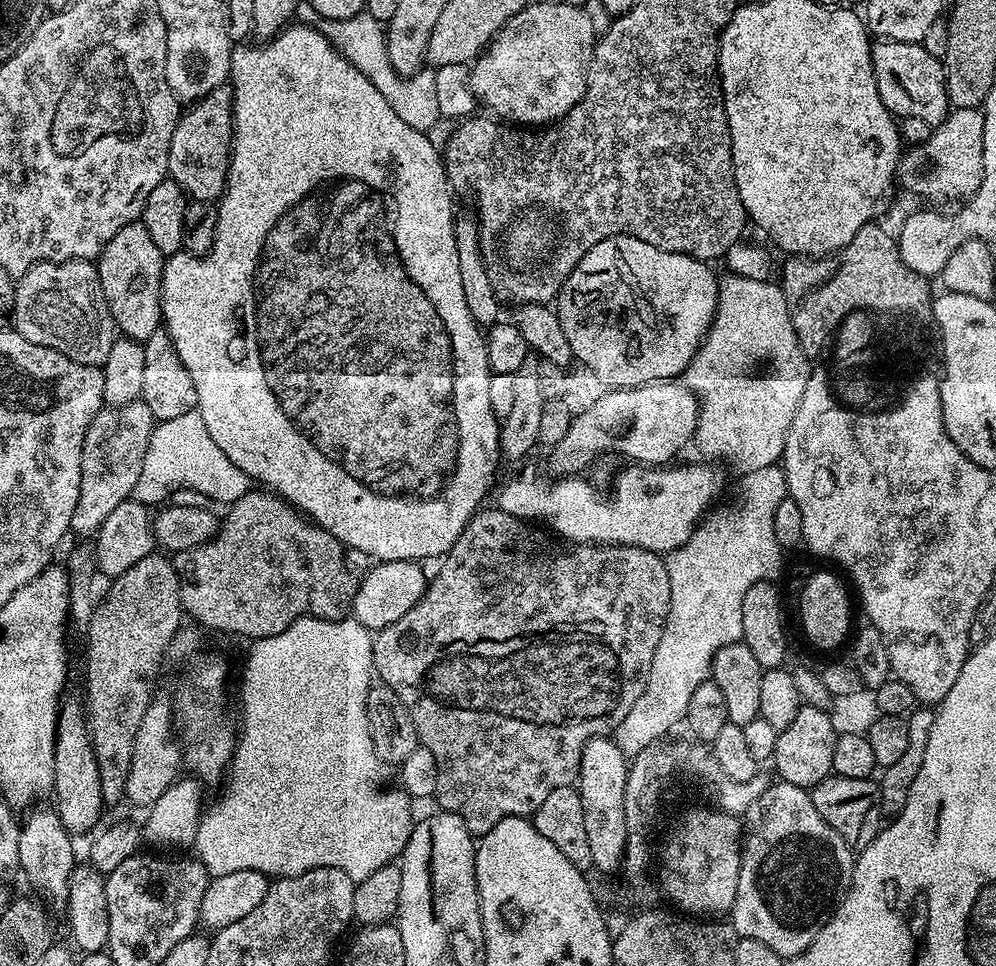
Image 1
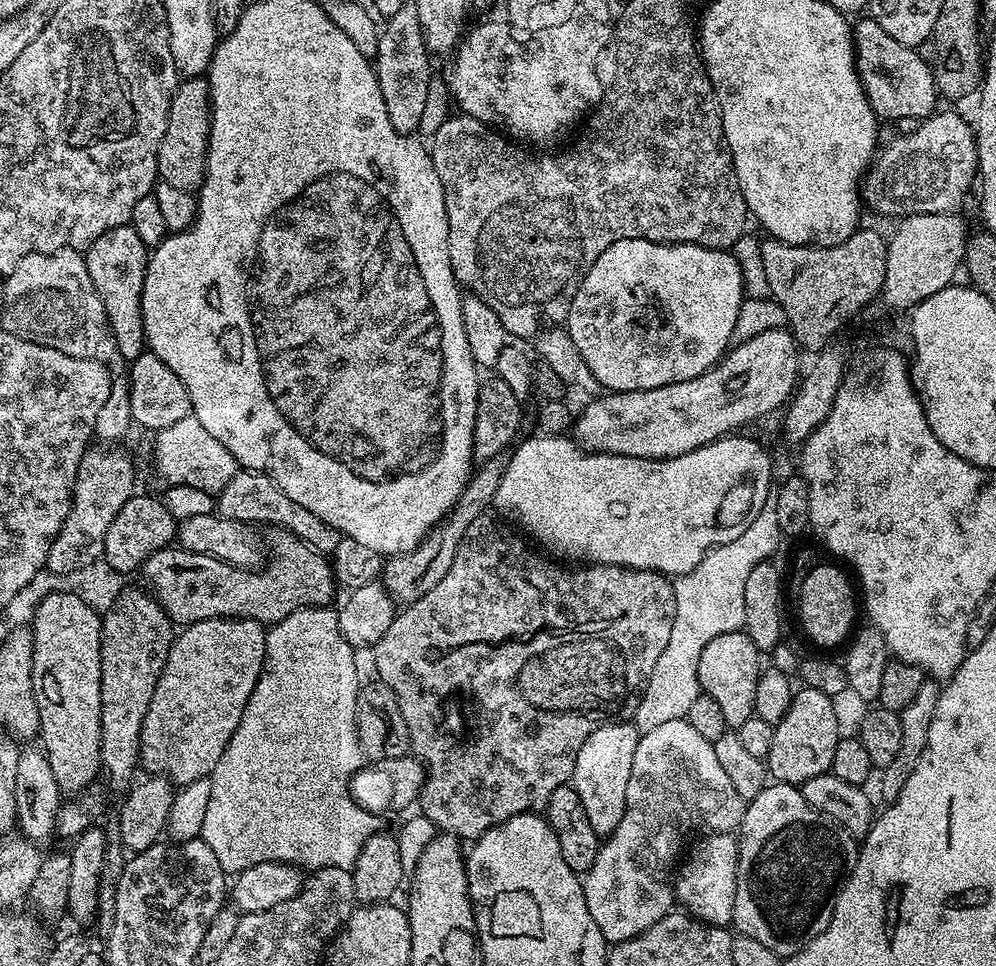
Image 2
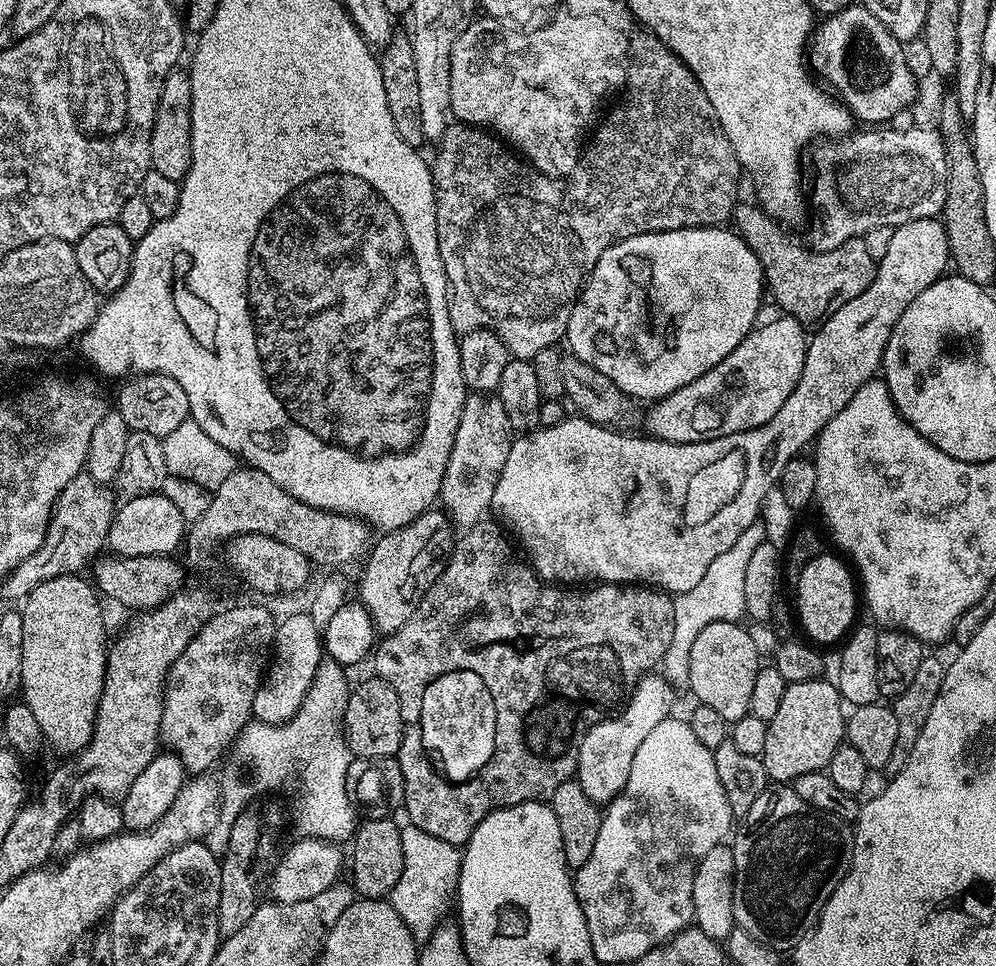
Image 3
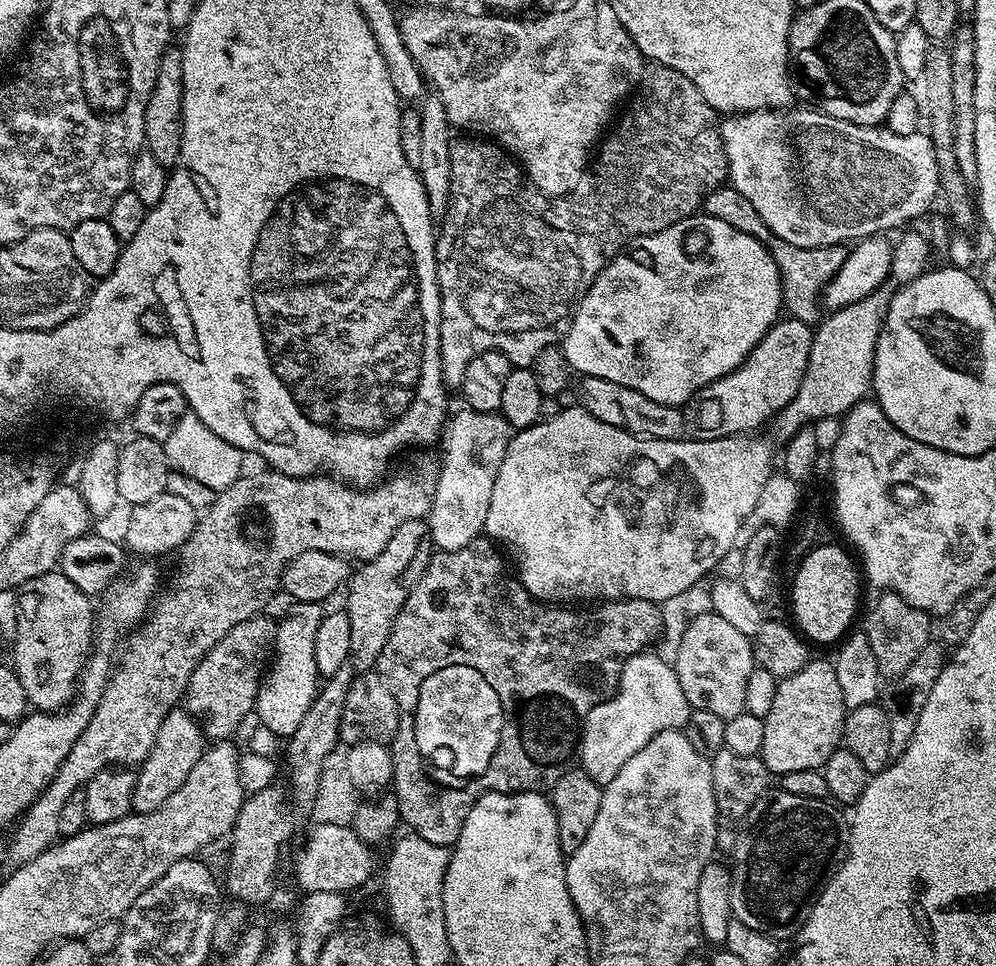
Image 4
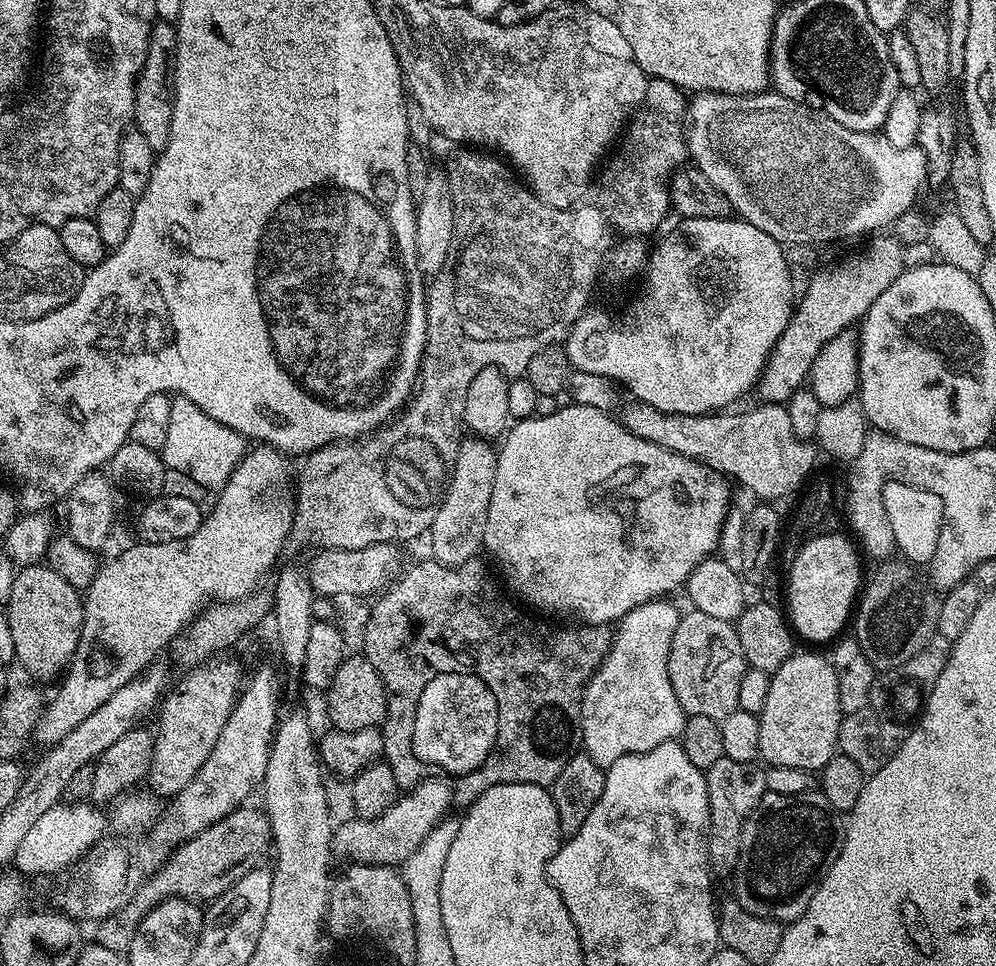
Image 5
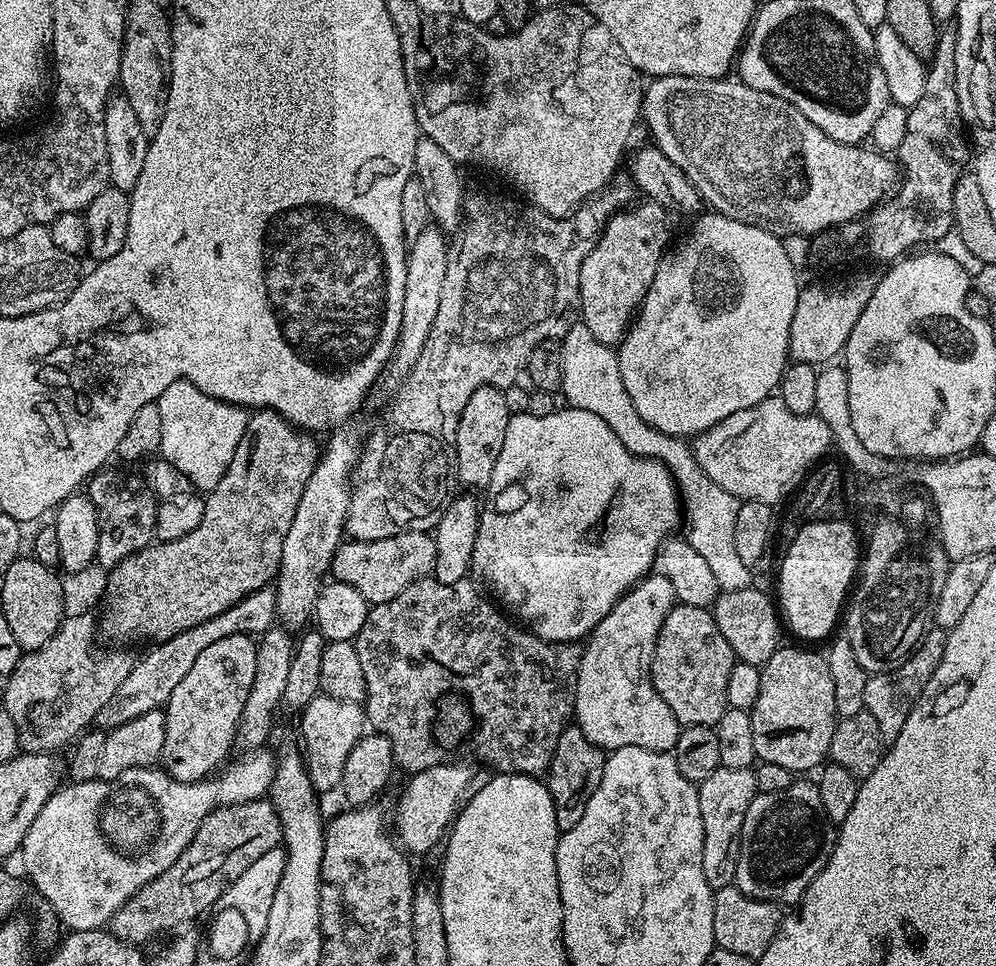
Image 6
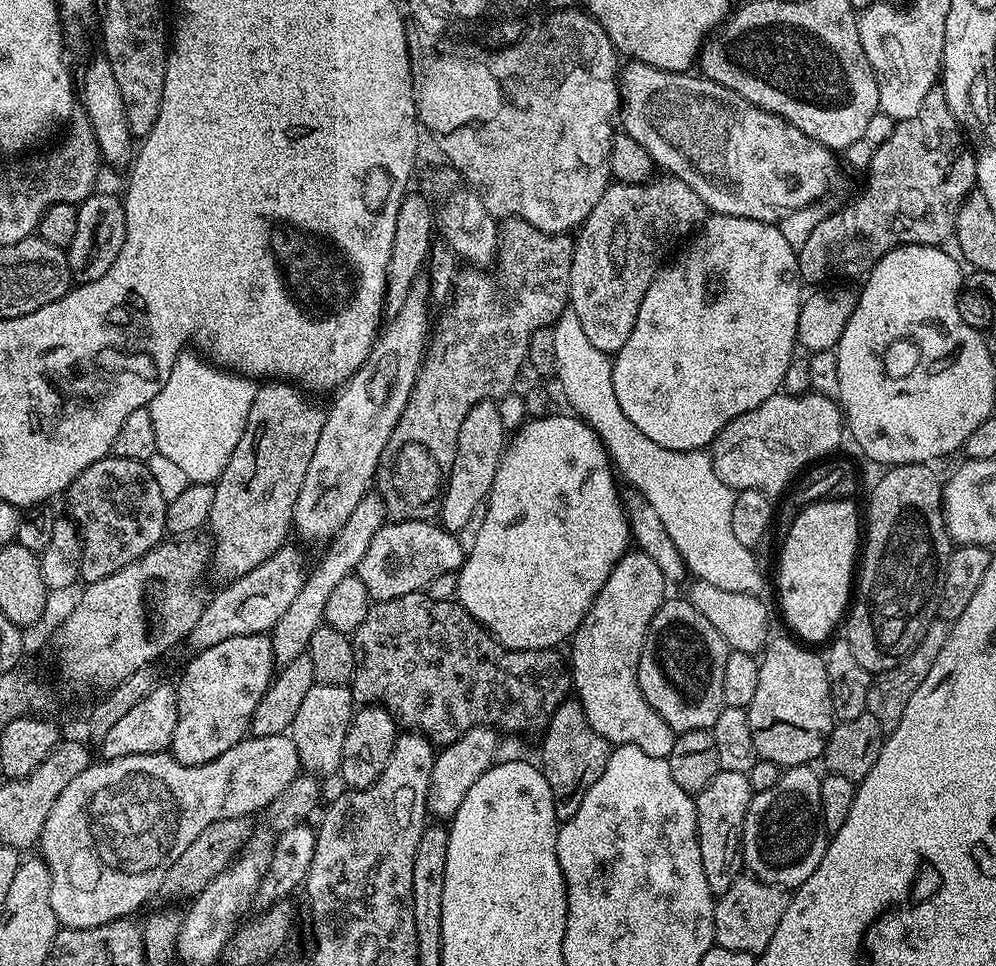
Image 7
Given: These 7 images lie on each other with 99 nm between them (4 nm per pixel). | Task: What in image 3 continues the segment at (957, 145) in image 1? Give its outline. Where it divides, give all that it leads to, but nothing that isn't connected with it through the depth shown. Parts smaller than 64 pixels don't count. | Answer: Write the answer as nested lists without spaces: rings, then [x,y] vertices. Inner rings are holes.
[[[876,126],[871,130],[864,130],[868,132],[859,132],[859,130],[853,131],[851,134],[847,136],[842,136],[839,138],[824,138],[819,141],[811,149],[812,152],[812,192],[810,188],[810,208],[812,208],[816,212],[820,212],[820,225],[817,226],[816,229],[813,230],[812,233],[809,234],[807,243],[815,252],[829,252],[830,250],[834,250],[834,246],[842,246],[842,242],[850,242],[851,240],[855,240],[857,238],[867,237],[869,234],[867,232],[876,232],[879,228],[884,228],[883,230],[894,229],[897,228],[900,224],[905,224],[906,222],[910,222],[911,220],[930,220],[936,217],[939,217],[941,213],[944,211],[944,203],[946,202],[946,176],[948,174],[948,170],[946,168],[946,150],[944,149],[944,143],[942,142],[942,138],[940,137],[939,131],[935,127],[932,128],[922,128],[922,126],[915,126],[910,130],[905,130],[903,132],[899,132],[898,130],[894,130],[889,126]]]

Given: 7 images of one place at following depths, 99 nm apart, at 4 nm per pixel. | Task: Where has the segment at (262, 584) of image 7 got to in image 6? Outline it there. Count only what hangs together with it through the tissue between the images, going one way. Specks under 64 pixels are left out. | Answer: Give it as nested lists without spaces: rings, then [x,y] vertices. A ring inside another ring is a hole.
[[[271,587],[261,588],[252,592],[246,598],[238,601],[229,610],[206,622],[197,624],[189,630],[175,635],[174,638],[159,641],[144,658],[140,657],[133,663],[129,677],[118,686],[114,697],[106,702],[106,706],[99,711],[96,722],[99,727],[111,730],[124,722],[130,722],[131,718],[138,718],[141,714],[150,710],[163,709],[168,703],[170,695],[183,677],[194,666],[194,661],[213,642],[230,634],[246,633],[248,635],[262,634],[273,625],[276,618],[276,593]]]

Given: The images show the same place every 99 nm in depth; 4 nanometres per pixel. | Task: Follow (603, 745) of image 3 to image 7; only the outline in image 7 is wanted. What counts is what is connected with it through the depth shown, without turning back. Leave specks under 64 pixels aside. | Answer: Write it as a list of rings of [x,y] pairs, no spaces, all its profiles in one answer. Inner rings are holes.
[[[629,550],[610,570],[610,578],[597,594],[592,608],[570,637],[570,684],[575,699],[586,710],[586,722],[608,740],[609,745],[629,744],[654,758],[667,758],[677,733],[646,702],[638,686],[638,658],[654,614],[666,599],[665,578],[657,563],[644,551]]]

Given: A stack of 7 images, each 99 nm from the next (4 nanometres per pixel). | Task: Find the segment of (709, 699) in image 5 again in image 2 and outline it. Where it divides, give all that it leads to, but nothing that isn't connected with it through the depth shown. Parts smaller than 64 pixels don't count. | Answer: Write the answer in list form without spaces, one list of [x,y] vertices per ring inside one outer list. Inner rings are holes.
[[[741,630],[718,634],[702,650],[702,658],[698,658],[701,693],[714,698],[715,704],[722,709],[722,718],[726,718],[729,729],[740,728],[746,718],[756,715],[754,694],[758,690],[758,678],[762,671],[760,656],[761,649],[756,648],[747,632]]]

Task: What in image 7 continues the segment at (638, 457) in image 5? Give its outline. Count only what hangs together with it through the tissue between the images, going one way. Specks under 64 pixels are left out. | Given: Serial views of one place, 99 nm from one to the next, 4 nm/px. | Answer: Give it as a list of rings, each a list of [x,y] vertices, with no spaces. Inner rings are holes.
[[[549,414],[539,418],[532,418],[527,421],[511,437],[506,451],[500,457],[500,465],[494,474],[492,489],[486,501],[486,511],[479,521],[480,529],[476,532],[476,537],[472,540],[472,548],[467,549],[464,564],[460,571],[455,573],[457,578],[457,590],[455,599],[462,607],[471,614],[475,620],[486,628],[491,636],[503,646],[510,650],[542,650],[543,648],[555,649],[556,644],[567,641],[578,630],[578,626],[586,618],[586,614],[592,608],[597,594],[602,590],[606,578],[610,578],[610,570],[624,553],[630,548],[630,533],[628,527],[627,514],[624,511],[624,504],[621,500],[621,489],[616,488],[617,477],[610,467],[608,451],[604,449],[604,444],[598,438],[598,434],[575,414],[568,416],[555,416]]]

